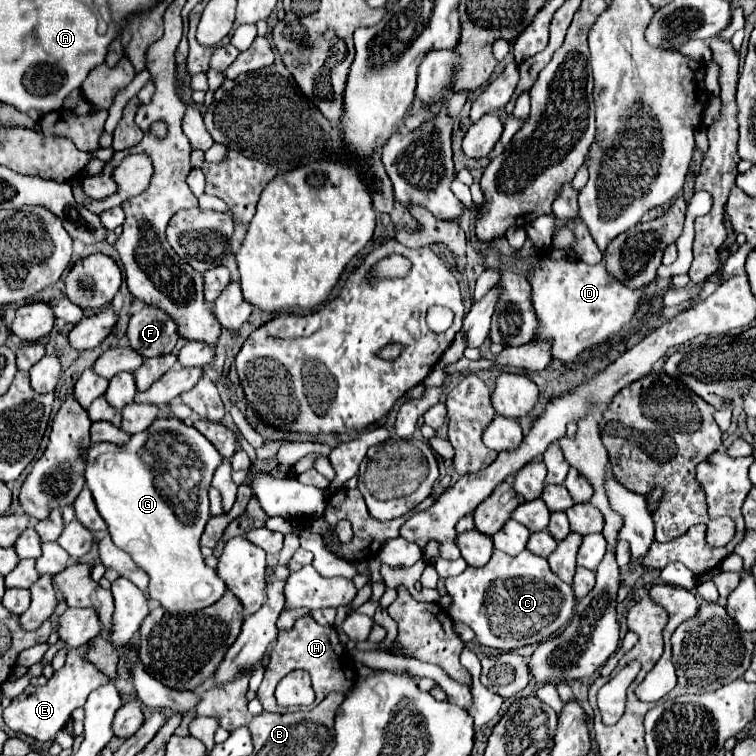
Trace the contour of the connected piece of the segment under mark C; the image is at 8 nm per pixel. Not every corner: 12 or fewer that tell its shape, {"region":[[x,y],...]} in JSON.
{"region":[[529,550],[447,578],[449,616],[481,644],[543,642],[573,588]]}

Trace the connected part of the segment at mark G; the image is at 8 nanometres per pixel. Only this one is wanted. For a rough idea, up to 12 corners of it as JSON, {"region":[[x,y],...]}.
{"region":[[157,418],[87,448],[113,542],[167,612],[227,590],[199,538],[223,456]]}

